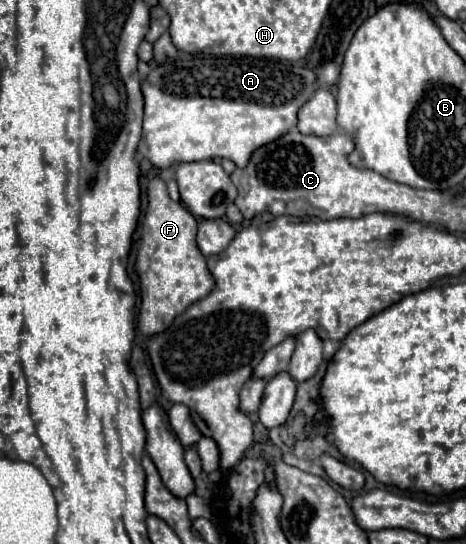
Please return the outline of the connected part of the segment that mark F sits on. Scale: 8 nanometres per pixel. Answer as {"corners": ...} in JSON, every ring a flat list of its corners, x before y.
{"corners":[[153,178,147,188,147,210,141,224,141,242,135,260,135,272,141,286,139,330,145,336,157,334,171,326,175,316,185,312,187,306,205,298,213,288,213,276,207,270,205,256,199,252,195,234,197,220,183,208,181,202,173,202,167,194,167,184,161,178]]}

